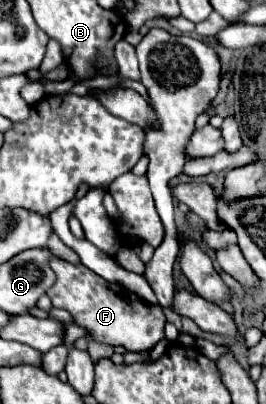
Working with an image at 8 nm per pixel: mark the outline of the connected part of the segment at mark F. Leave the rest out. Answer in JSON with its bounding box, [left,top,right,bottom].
[47,258,163,352]

